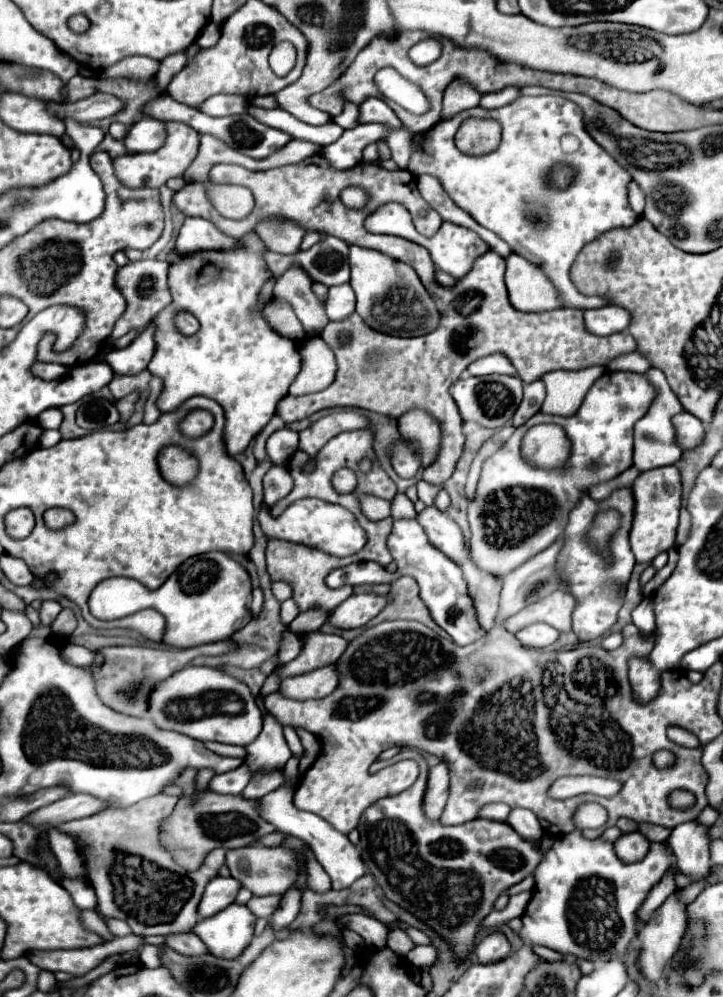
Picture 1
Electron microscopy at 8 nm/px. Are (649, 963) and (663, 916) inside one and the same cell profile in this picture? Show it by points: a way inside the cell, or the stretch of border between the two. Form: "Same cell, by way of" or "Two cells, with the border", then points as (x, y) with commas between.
Same cell, by way of (652, 938)

